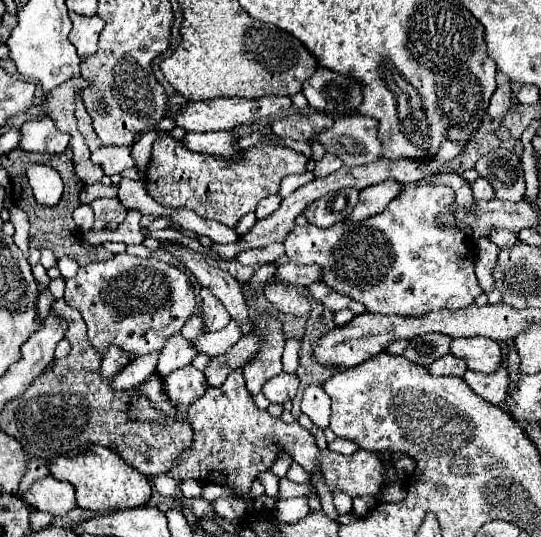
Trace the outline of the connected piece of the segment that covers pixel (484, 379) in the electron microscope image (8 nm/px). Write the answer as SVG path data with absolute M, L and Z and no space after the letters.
M500 343L501 362L494 374L478 374L478 372L466 372L464 380L466 384L484 400L488 400L494 406L506 404L506 386L508 386L508 369L505 365L507 355L506 343Z

